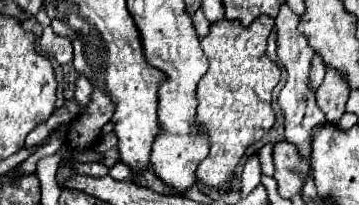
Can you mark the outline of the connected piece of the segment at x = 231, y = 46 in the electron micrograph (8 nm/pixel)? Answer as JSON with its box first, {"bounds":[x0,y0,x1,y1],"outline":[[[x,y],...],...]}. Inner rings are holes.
{"bounds":[196,17,280,187],"outline":[[[256,17],[250,27],[222,19],[210,27],[210,33],[204,39],[200,39],[200,47],[210,61],[210,67],[196,89],[196,125],[210,141],[210,155],[198,165],[196,177],[208,187],[224,185],[232,177],[246,149],[264,139],[274,125],[270,101],[272,89],[280,81],[280,69],[266,55],[266,39],[272,29],[272,17]]]}

